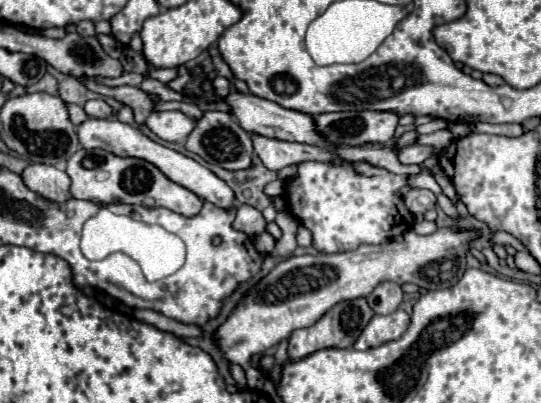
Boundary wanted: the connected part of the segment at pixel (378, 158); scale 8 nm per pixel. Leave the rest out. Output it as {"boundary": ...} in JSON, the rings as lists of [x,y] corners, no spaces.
{"boundary":[[[364,146],[364,148],[332,148],[338,156],[344,160],[354,160],[354,162],[370,162],[374,166],[382,166],[394,174],[420,174],[422,166],[420,164],[402,164],[398,160],[398,154],[390,146]]]}

